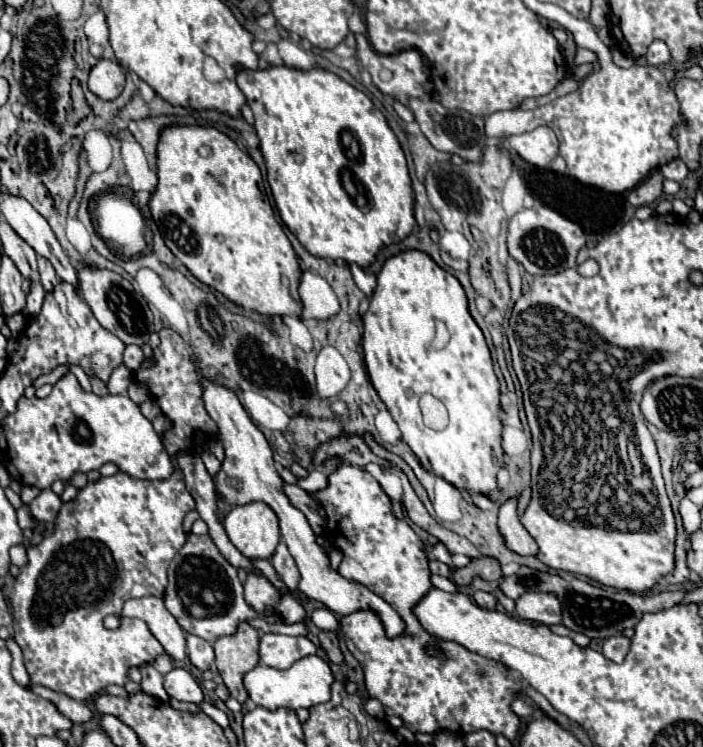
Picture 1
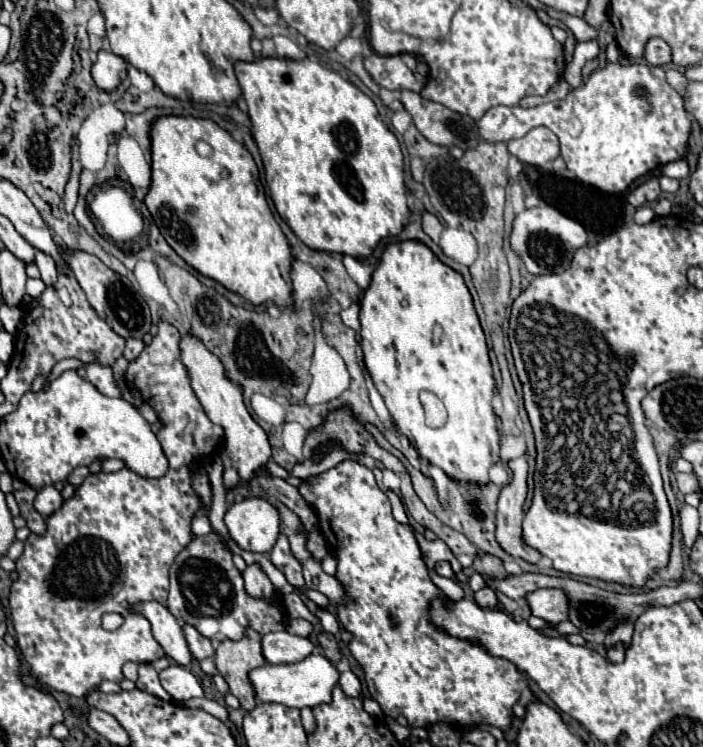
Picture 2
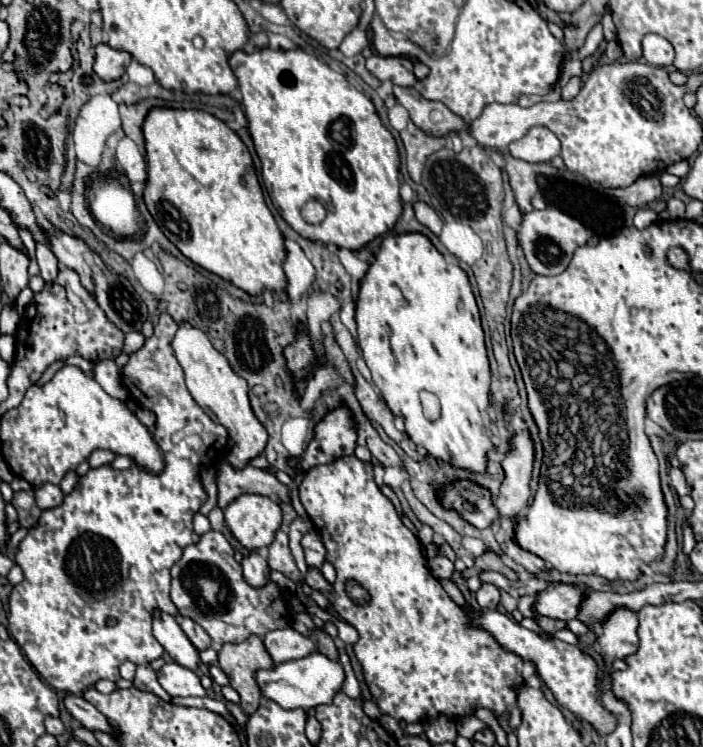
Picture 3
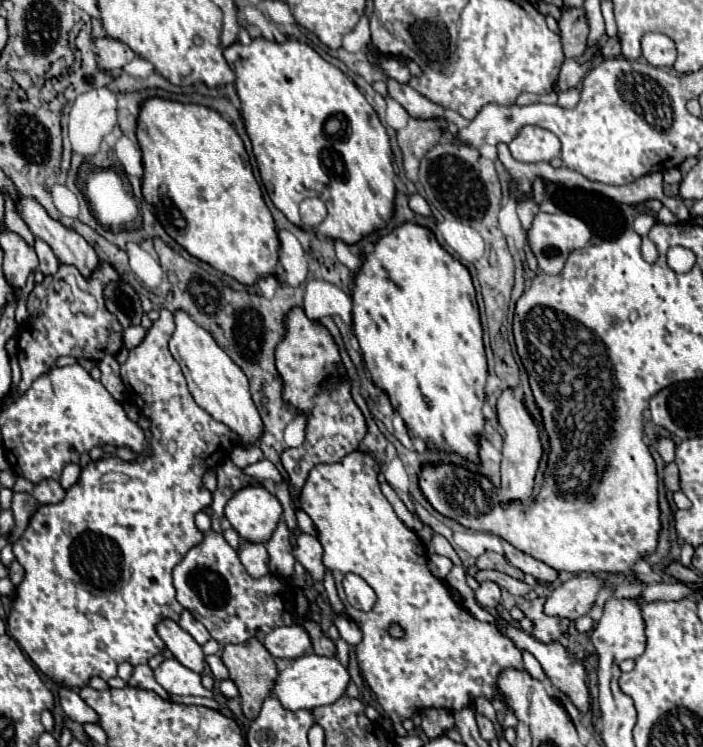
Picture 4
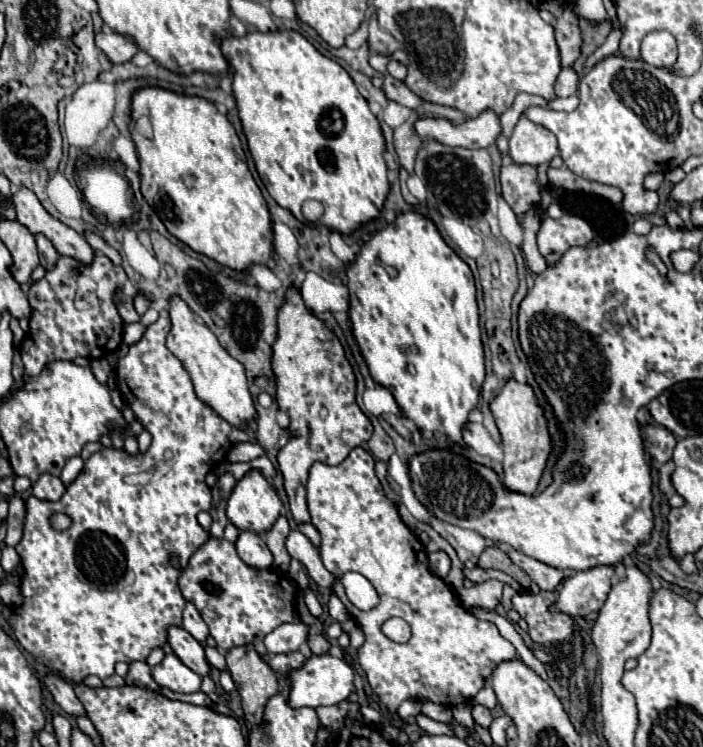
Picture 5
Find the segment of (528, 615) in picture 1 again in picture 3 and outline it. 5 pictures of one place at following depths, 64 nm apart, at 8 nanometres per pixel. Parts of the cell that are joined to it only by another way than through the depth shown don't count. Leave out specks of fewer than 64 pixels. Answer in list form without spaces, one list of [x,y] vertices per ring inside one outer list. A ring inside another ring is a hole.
[[[558,584],[550,590],[538,592],[534,600],[534,608],[540,616],[548,616],[554,620],[572,620],[578,614],[580,600],[586,596],[582,588],[576,588],[572,584]]]

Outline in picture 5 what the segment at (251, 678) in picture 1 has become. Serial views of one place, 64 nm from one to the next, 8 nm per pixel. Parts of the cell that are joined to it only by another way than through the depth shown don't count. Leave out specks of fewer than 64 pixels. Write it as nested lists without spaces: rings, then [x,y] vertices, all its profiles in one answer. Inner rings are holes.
[[[330,654],[310,656],[296,672],[290,672],[288,706],[290,708],[304,708],[304,706],[318,708],[318,706],[338,704],[338,702],[346,700],[356,690],[354,680],[356,680],[356,672],[352,670],[352,666],[346,660],[334,658]]]

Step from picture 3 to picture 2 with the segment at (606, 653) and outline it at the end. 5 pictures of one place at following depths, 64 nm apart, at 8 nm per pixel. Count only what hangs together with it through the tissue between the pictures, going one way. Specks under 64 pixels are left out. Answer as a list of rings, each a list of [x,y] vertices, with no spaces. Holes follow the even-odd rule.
[[[624,622],[624,624],[618,624],[604,640],[606,646],[612,646],[616,642],[624,642],[626,646],[630,646],[630,640],[633,638],[634,626],[630,622]]]

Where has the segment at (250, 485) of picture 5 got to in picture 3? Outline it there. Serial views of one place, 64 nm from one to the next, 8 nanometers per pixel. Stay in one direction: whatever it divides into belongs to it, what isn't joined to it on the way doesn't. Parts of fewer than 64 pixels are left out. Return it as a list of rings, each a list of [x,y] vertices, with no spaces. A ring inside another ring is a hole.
[[[242,494],[228,504],[224,520],[244,548],[258,550],[272,544],[282,524],[282,510],[266,496]]]

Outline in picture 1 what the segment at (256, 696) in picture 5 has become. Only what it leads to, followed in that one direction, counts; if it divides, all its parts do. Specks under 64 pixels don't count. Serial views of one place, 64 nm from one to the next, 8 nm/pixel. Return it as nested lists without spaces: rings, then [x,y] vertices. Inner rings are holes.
[[[240,622],[234,634],[220,636],[214,642],[214,652],[216,668],[230,696],[244,704],[248,700],[248,692],[242,678],[248,670],[258,666],[258,632],[248,622]]]

